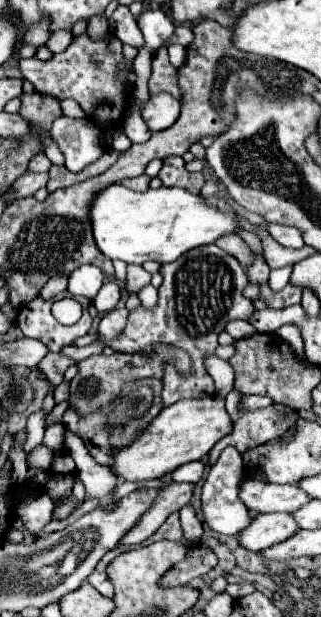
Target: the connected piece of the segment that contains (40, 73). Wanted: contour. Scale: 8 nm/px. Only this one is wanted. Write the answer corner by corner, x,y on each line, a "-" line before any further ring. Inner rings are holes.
84,31
83,34
72,40
72,44
64,52
54,54
46,62
42,62
38,58
30,58
30,60
20,58
18,66
20,66
22,78
30,80
38,92
58,96
60,100
64,100
64,98
76,100
88,118
96,118
96,120
106,118
108,122
118,124
122,120
124,102
128,102
128,86
136,82
136,74
134,74
134,70
130,70
126,84
116,82
114,74
116,74
118,62
122,60
123,45
115,35
111,35
107,45
107,36
101,41
94,41
90,40

